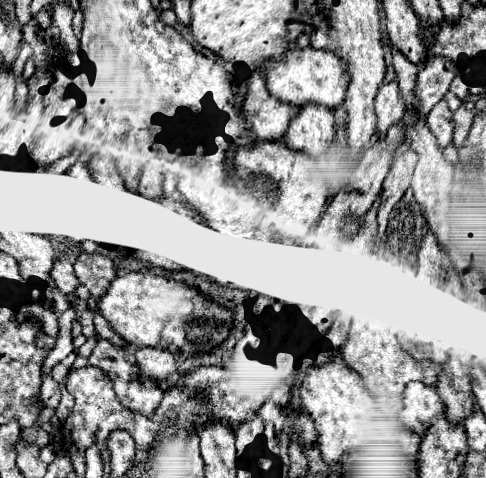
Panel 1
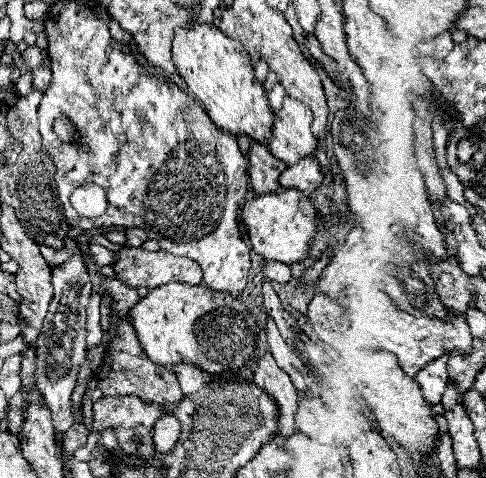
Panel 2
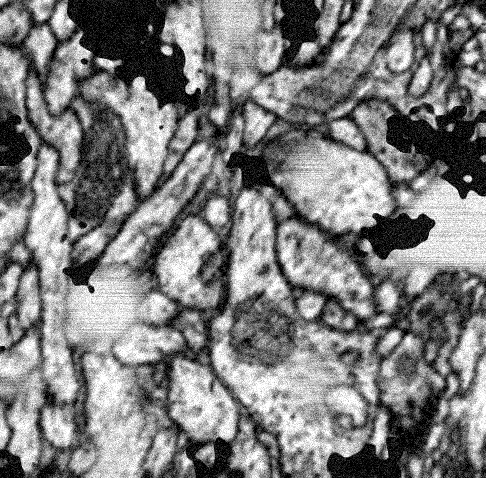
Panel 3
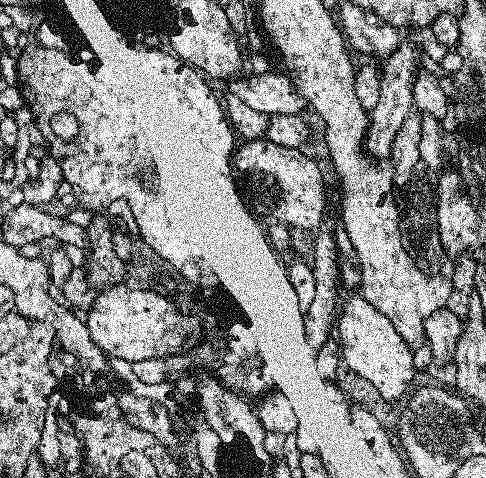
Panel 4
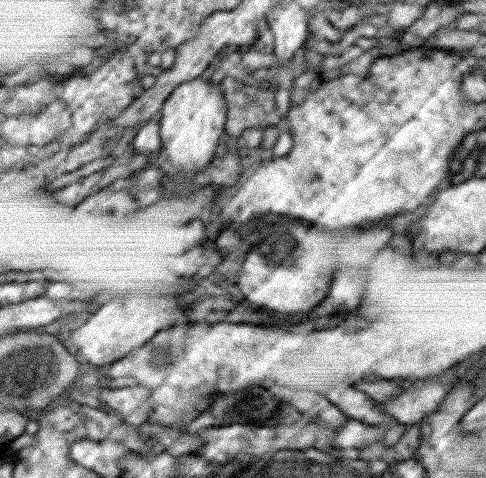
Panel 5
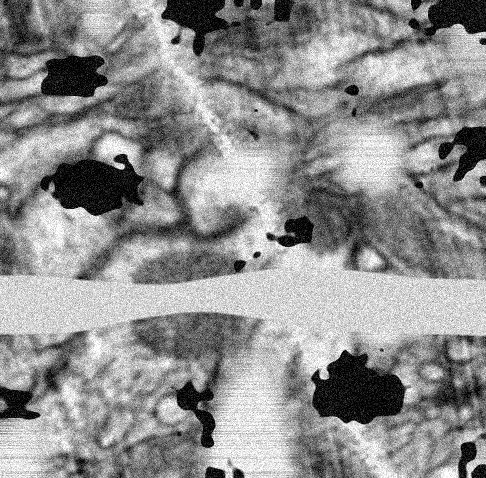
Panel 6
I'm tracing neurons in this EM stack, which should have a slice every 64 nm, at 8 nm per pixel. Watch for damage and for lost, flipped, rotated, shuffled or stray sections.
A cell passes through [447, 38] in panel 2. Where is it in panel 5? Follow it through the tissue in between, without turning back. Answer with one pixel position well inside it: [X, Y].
[414, 472]

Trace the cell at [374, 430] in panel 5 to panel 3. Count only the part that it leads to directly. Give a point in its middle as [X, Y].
[27, 309]

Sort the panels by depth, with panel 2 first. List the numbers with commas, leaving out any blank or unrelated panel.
2, 6, 3, 1, 4, 5

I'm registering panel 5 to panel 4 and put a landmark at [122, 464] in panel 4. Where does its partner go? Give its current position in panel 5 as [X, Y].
[60, 111]

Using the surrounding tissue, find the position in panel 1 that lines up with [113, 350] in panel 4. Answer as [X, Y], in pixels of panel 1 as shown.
[117, 330]

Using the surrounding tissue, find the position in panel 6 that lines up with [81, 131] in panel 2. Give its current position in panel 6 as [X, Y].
[109, 422]

